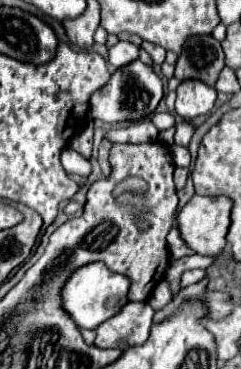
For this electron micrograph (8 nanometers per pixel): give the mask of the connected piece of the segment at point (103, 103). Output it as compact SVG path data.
M134 60L112 72L108 84L90 96L90 116L102 122L136 122L140 118L150 116L160 100L162 100L160 76L154 72L152 66L144 64L142 60Z

